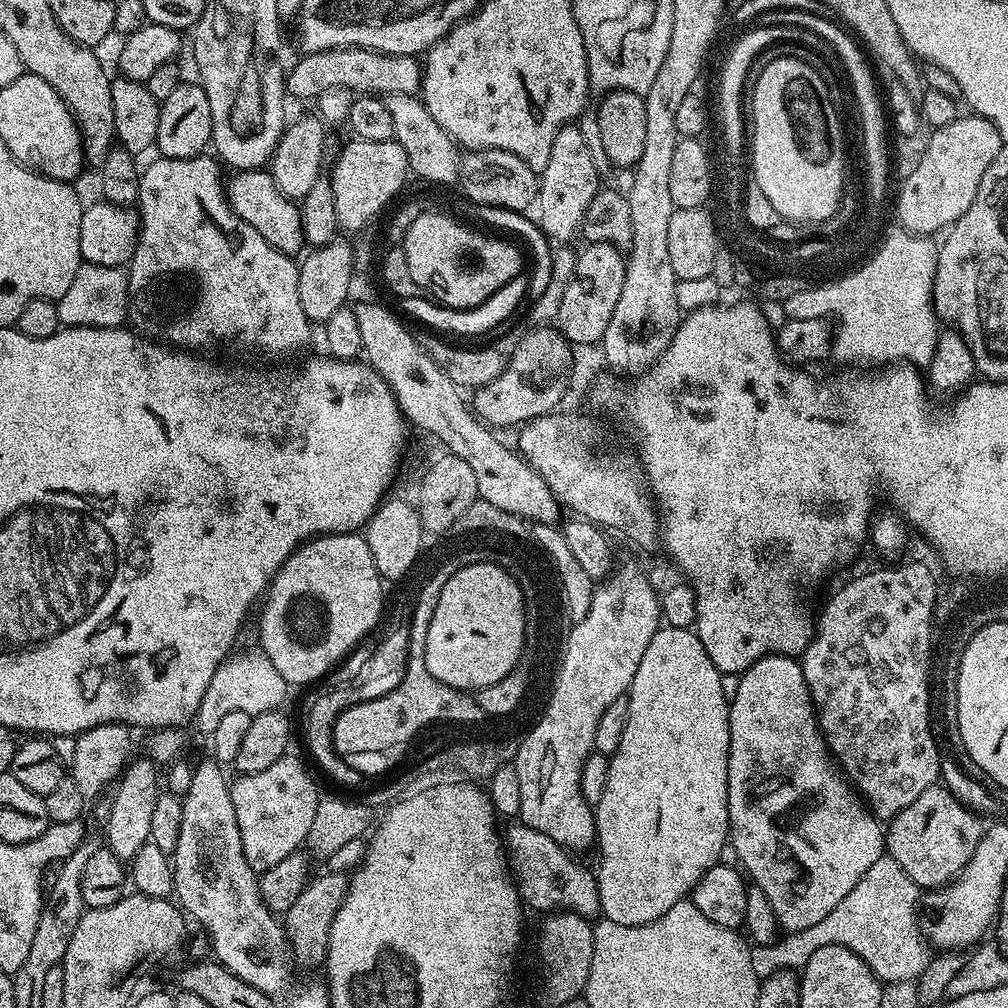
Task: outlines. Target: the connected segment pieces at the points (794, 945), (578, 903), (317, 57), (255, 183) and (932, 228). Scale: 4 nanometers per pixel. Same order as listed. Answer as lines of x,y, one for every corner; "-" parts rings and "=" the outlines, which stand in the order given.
880,856
878,862
862,874
858,886
854,886
854,890
850,890
850,894
846,894
846,898
842,898
842,902
838,902
822,922
814,922
814,926
806,926
806,930
801,932
781,935
775,944
752,944
750,966
754,966
757,980
764,981
784,969
803,970
814,950
837,944
858,954
874,975
880,972
888,979
915,975
924,965
921,941
925,935
921,921
916,921
916,903
920,896
922,900
921,889
917,888
906,870
902,870
892,856
=
523,822
513,824
516,825
508,833
506,831
503,833
502,843
521,901
529,909
537,908
540,914
563,910
589,918
599,917
600,895
596,885
596,872
583,868
576,860
571,860
576,858
570,855
569,849
554,842
554,838
546,838
542,830
534,830
=
331,48
325,52
304,52
301,57
286,72
286,92
291,99
293,96
312,102
330,86
344,86
355,94
375,94
381,98
416,96
422,88
422,64
414,56
386,54
369,48
=
240,170
233,176
236,177
232,181
229,179
226,184
228,205
238,214
238,218
242,218
242,222
254,226
254,230
258,230
258,234
262,234
270,246
295,257
296,251
305,247
304,227
297,201
278,190
271,171
=
957,115
955,120
931,133
932,137
929,138
928,145
925,146
924,153
920,156
920,161
912,168
914,172
912,180
904,183
904,196
900,197
900,216
904,216
906,227
917,230
918,236
936,234
932,232
938,231
939,228
941,230
951,228
958,218
962,218
962,214
966,214
966,210
970,210
974,202
974,194
978,194
982,174
986,174
990,162
994,162
998,154
1002,143
999,130
984,116
967,115

